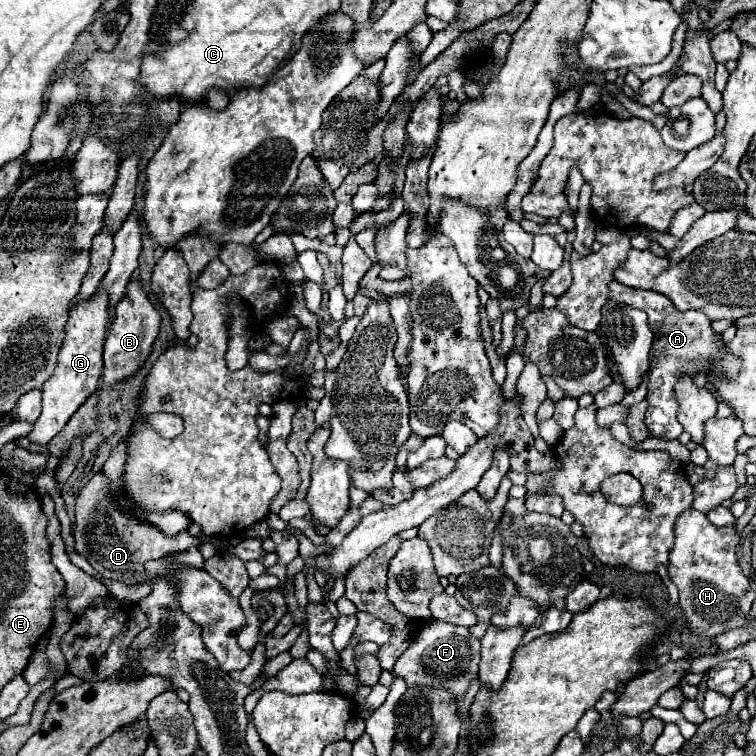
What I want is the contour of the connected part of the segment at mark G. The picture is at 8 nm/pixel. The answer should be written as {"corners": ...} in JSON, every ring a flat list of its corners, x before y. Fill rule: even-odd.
{"corners":[[87,300,87,304,79,304,79,308,73,308,69,314,69,320,65,324,65,340,57,356,57,366,49,380,43,384,43,410,41,416,35,420,33,430,29,432,29,440,33,444,49,444,51,438,55,438,63,424,71,418,71,414,83,404,87,396,91,396,97,390,99,378,103,374,103,342,107,336,107,304,103,300]]}

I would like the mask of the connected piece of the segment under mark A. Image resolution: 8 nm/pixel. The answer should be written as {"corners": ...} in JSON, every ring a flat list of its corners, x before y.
{"corners":[[613,280,609,284,609,300,615,300,619,304,639,308,647,314,647,324,655,334,653,340,653,350,651,350,651,368,649,368,649,382,647,382,647,414,645,414,645,426,649,430,649,436,653,438,665,438,665,440,675,440,681,432,683,426,677,422,677,400,673,396,673,386,675,380,683,374,695,376,697,372,707,372,711,378,713,374,719,376,735,376,739,372,739,360,733,356,727,356,723,352,725,344,713,342,713,328,709,324,709,318,703,316,703,312,679,312,669,298,663,294,651,292,651,290,639,290,639,288,629,288,625,284,619,284]]}

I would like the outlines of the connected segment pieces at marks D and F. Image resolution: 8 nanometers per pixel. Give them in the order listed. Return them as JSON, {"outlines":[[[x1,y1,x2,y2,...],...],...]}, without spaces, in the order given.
{"outlines":[[[99,472,97,478,91,478,77,496,75,504,75,548,83,554,89,564,105,578,115,578,123,584,143,584,147,582,143,564,147,560,161,558,165,554,177,554,187,550,191,544,199,544,199,538,191,536,189,530,179,532,177,536,165,536,157,526,131,518,121,512,113,498,109,498,109,480]],[[429,620,415,634,411,648,397,660,393,674,401,676,407,686,441,686,449,688,453,696,461,696,467,692,469,682,477,676,477,666,481,660,481,644,477,638,469,634,463,626,453,626,441,620]]]}

